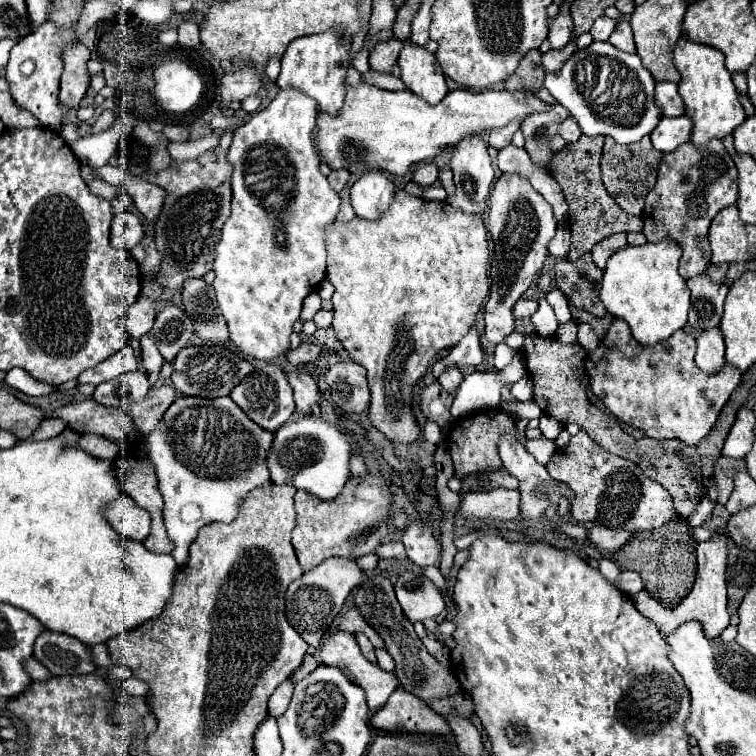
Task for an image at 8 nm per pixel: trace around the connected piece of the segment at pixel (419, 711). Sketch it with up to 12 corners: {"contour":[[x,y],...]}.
{"contour":[[403,687],[371,717],[381,731],[441,735],[447,721]]}

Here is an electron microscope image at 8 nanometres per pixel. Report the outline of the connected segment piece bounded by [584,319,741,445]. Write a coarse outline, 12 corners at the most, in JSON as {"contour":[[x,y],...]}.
{"contour":[[615,319],[584,361],[591,391],[653,439],[697,445],[741,381]]}

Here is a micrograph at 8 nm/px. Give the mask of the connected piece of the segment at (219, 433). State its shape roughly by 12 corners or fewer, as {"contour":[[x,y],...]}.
{"contour":[[177,397],[147,455],[179,567],[271,483],[273,433],[231,397]]}

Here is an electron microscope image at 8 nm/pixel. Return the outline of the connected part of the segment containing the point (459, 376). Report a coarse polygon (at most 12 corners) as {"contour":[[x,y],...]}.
{"contour":[[457,367],[443,371],[437,381],[445,391],[455,393],[463,381]]}

